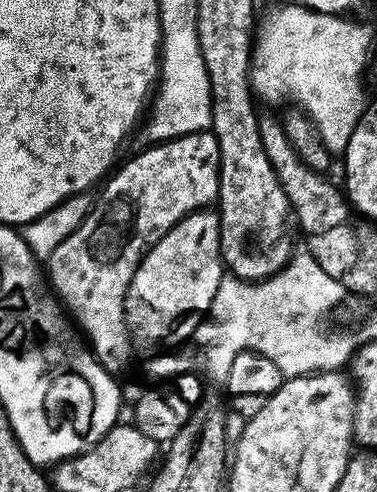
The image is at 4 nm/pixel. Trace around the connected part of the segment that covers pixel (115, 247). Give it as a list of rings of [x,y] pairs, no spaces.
[[[211,131],[187,133],[173,141],[152,143],[147,147],[149,149],[130,158],[124,166],[121,164],[103,182],[104,190],[97,195],[96,201],[94,197],[80,226],[66,235],[66,239],[62,239],[46,259],[46,277],[51,292],[56,294],[69,318],[78,326],[101,367],[113,375],[120,375],[134,354],[128,324],[124,321],[124,300],[140,260],[152,250],[158,239],[162,239],[162,235],[166,235],[166,231],[170,231],[170,227],[194,210],[211,206],[220,196],[220,152]]]

